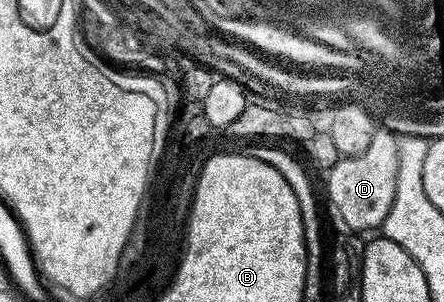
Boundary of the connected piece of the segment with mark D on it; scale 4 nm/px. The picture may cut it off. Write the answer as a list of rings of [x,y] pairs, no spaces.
[[[382,127],[375,128],[372,143],[360,155],[339,157],[334,167],[325,174],[326,193],[338,212],[338,217],[355,234],[365,234],[365,229],[381,230],[392,199],[396,199],[396,171],[400,171],[399,134],[389,133]]]

